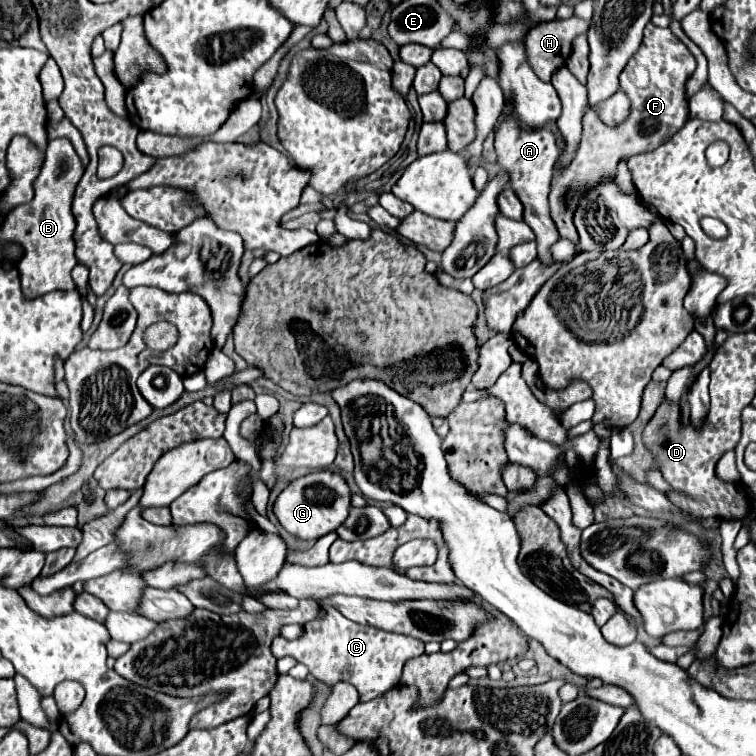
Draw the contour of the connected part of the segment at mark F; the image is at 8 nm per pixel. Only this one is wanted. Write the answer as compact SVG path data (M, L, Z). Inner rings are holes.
M652 23L644 29L644 41L636 55L628 61L624 71L620 73L620 89L630 99L630 113L618 125L604 125L594 111L588 109L582 117L582 139L576 149L576 155L568 165L558 169L552 177L550 187L550 215L556 223L560 237L578 243L578 231L574 227L574 213L578 209L580 199L594 189L600 181L612 179L616 175L618 163L622 159L630 159L632 155L640 155L646 151L654 151L670 139L678 129L684 127L688 119L688 93L686 83L696 71L696 59L688 51L688 47L670 31L660 29Z

